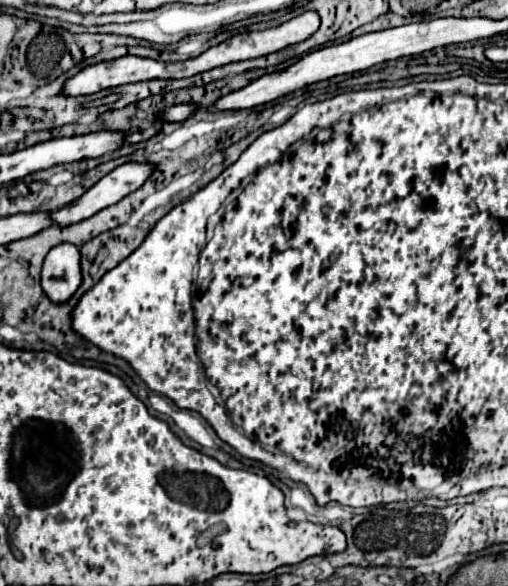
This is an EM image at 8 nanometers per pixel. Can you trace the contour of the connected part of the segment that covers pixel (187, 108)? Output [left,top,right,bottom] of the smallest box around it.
[162,103,196,121]

